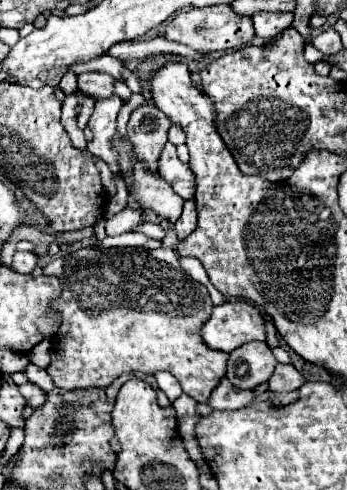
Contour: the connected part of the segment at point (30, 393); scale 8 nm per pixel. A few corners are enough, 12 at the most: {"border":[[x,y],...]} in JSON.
{"border":[[32,382],[20,386],[30,408],[46,402],[46,392]]}

